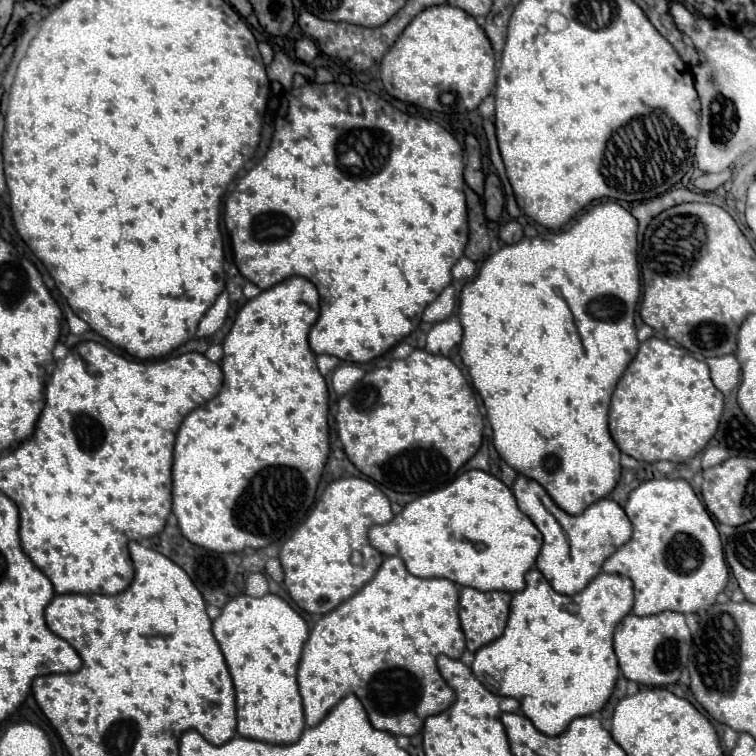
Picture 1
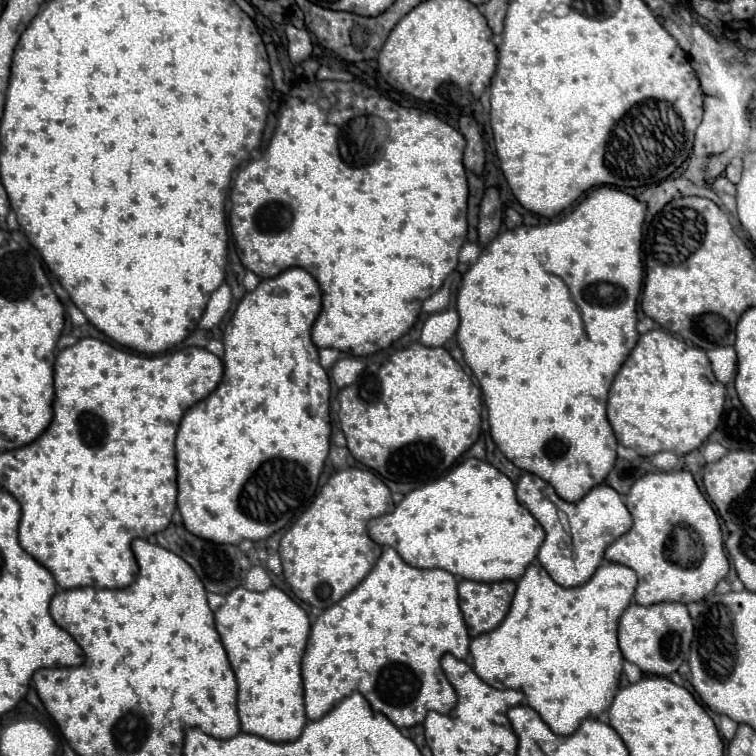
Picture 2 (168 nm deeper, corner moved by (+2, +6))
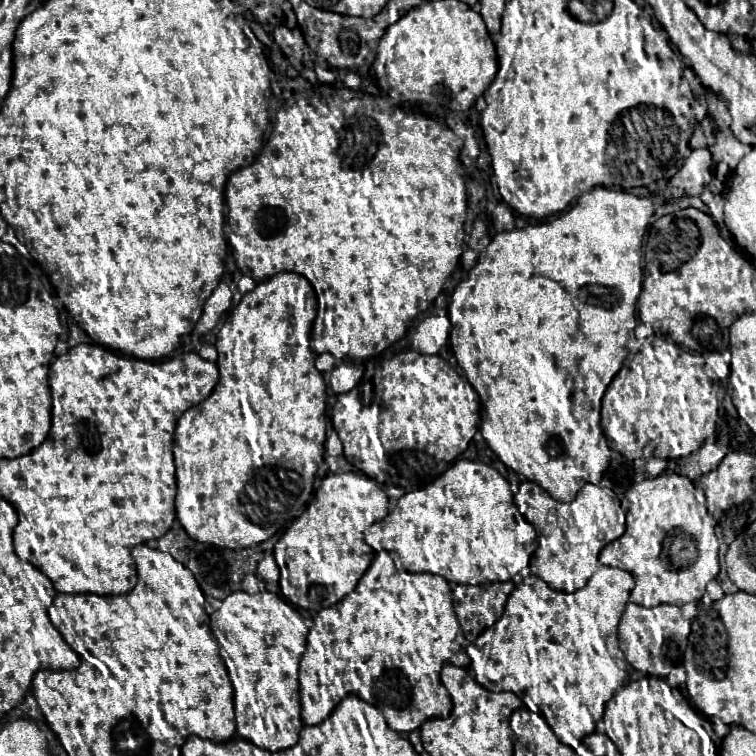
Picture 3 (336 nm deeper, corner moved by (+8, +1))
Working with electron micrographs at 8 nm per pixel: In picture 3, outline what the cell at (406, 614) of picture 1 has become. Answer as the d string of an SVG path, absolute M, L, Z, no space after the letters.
M378 552L356 588L338 604L318 612L314 626L308 632L308 646L299 664L302 721L306 726L318 726L326 720L334 704L348 694L368 694L368 702L382 710L390 730L400 734L420 728L430 718L446 718L452 714L452 700L440 682L444 664L466 666L470 658L462 656L462 632L456 614L452 612L452 590L442 576L412 574L396 570L388 552Z

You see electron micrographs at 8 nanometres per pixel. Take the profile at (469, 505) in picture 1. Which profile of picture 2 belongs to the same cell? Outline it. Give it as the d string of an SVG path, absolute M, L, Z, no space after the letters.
M472 457L452 467L446 477L410 491L392 513L372 519L368 523L368 533L378 545L396 549L398 555L412 567L438 567L462 579L482 583L504 579L518 581L528 565L536 559L544 541L544 529L540 523L526 507L518 503L515 484L490 463Z

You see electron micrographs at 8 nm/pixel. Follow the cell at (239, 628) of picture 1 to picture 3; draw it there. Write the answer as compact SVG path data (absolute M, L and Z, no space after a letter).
M236 590L212 614L212 632L220 644L220 654L236 694L239 738L270 752L292 748L298 742L304 728L298 696L298 664L306 650L308 631L301 614L272 592L248 594Z

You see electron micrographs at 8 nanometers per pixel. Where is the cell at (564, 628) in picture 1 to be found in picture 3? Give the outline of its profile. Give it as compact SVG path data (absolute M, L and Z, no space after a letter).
M600 566L582 590L569 594L548 588L548 584L536 574L526 576L512 590L500 620L465 648L465 653L471 660L474 680L492 692L514 692L526 708L542 714L550 722L560 742L574 746L594 730L594 724L604 714L604 704L628 676L629 666L624 652L618 646L618 622L626 604L630 602L632 586L632 574L612 566Z

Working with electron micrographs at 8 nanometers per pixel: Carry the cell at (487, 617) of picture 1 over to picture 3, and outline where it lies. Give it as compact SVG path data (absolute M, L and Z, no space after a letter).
M492 582L480 586L454 586L454 614L460 620L466 638L474 640L482 630L494 626L504 610L504 604L514 589L514 583Z

